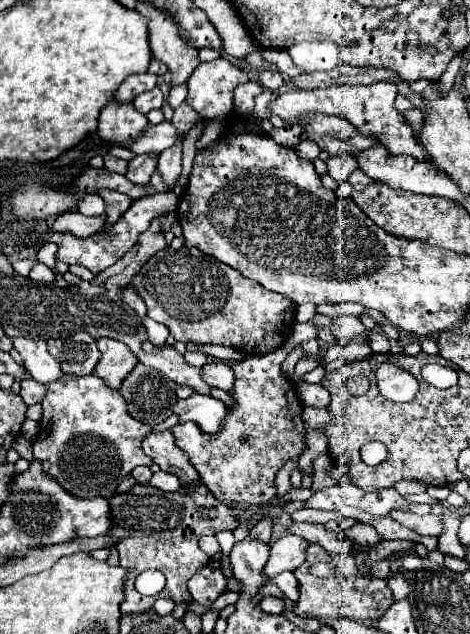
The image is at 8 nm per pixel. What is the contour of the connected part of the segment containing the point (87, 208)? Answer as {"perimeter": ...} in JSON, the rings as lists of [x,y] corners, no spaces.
{"perimeter":[[[90,194],[86,200],[80,202],[78,212],[84,216],[106,216],[106,202],[98,194]]]}

